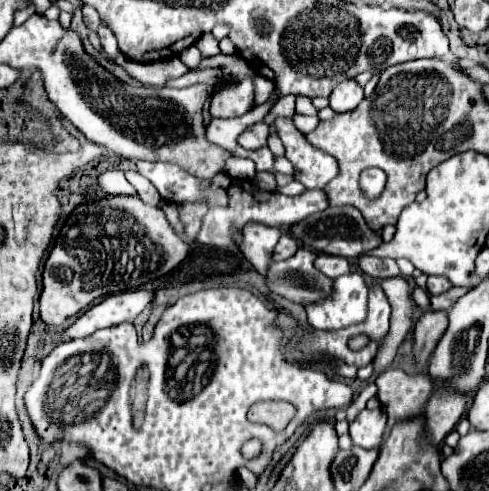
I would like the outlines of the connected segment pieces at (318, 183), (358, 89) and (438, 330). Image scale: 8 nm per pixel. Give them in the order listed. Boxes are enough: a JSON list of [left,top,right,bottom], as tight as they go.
[[274,118,338,190],[330,80,364,112],[414,310,448,366]]

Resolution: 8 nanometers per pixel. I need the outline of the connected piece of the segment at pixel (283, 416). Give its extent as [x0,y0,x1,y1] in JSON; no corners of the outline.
[248,402,294,430]

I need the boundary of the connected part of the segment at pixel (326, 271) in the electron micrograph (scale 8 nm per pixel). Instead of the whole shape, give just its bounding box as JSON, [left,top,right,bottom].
[314,254,350,278]

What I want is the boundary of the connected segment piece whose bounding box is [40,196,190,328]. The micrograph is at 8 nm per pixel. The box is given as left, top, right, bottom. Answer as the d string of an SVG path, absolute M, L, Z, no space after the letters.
M116 196L116 198L84 202L74 210L74 214L62 226L56 244L44 264L44 274L42 274L44 290L40 294L40 316L44 324L62 328L68 318L76 316L96 298L106 296L110 292L138 288L154 278L168 274L174 266L178 266L186 258L188 248L190 246L168 224L164 212L158 206L144 204L140 198Z

